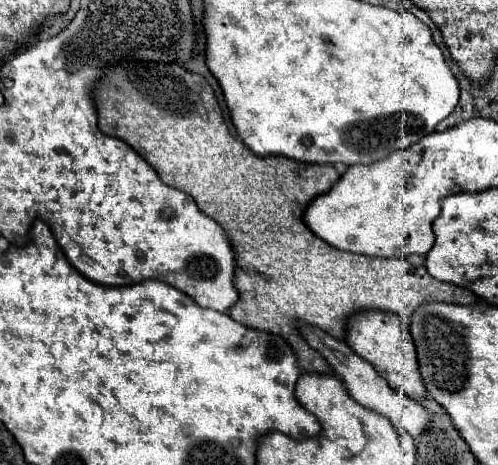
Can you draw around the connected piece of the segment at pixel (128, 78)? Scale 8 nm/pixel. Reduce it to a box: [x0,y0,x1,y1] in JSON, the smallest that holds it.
[92,62,476,374]

